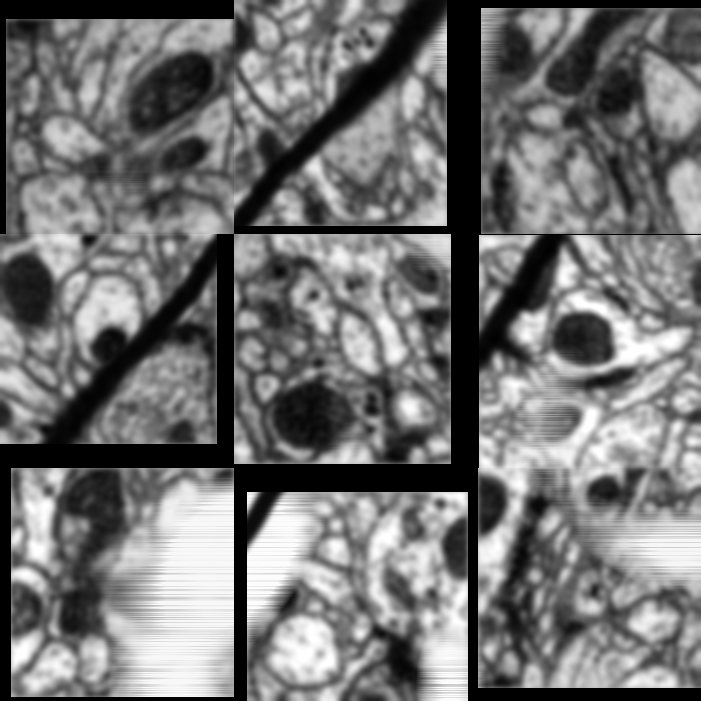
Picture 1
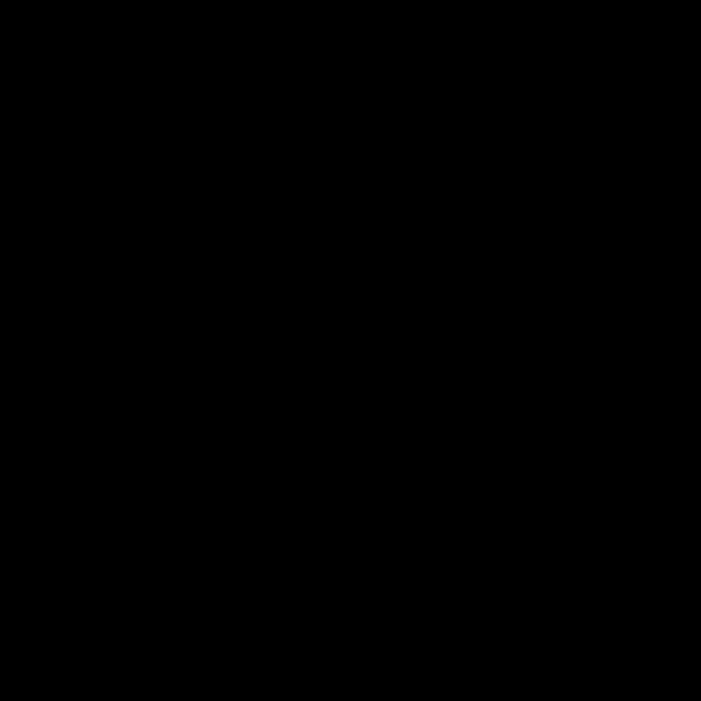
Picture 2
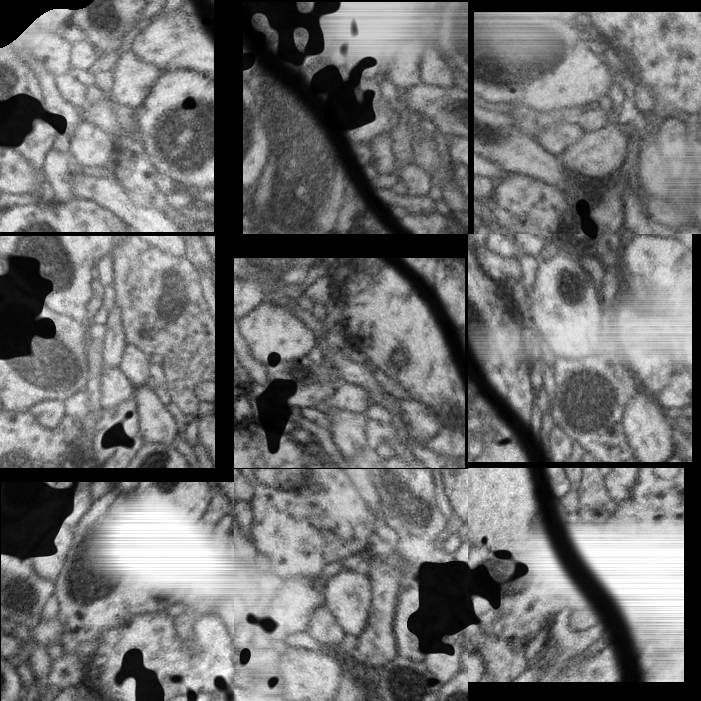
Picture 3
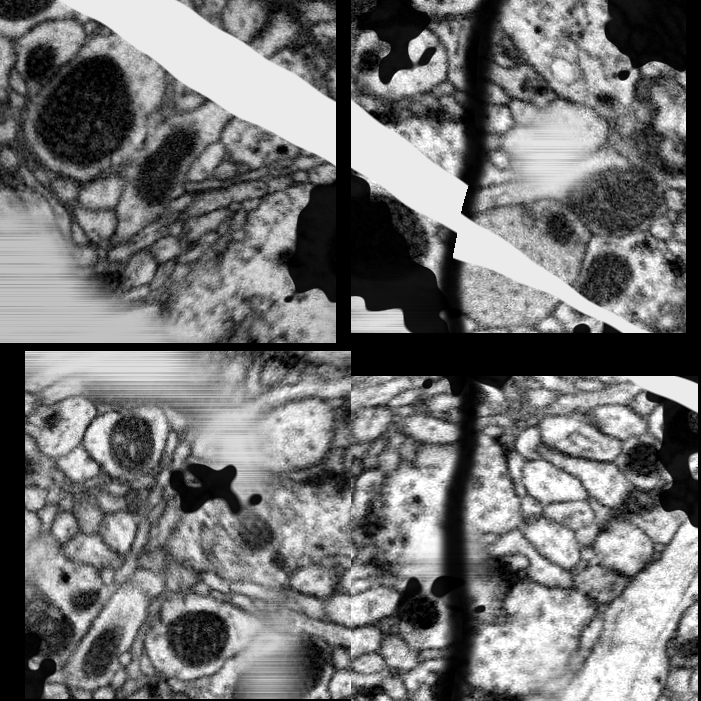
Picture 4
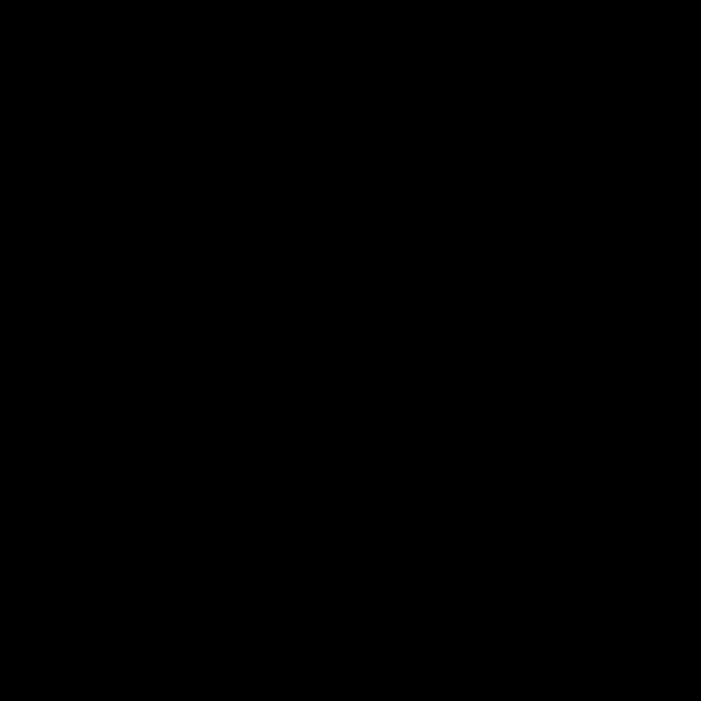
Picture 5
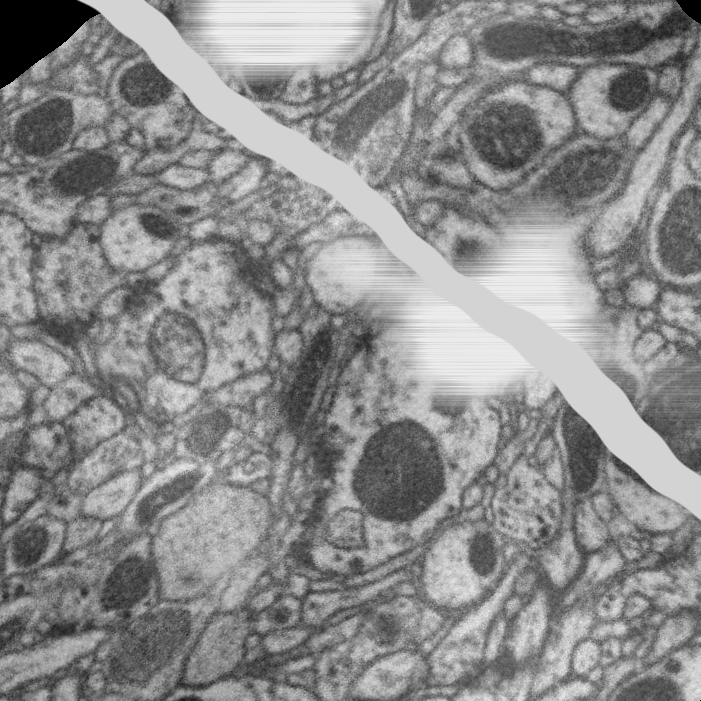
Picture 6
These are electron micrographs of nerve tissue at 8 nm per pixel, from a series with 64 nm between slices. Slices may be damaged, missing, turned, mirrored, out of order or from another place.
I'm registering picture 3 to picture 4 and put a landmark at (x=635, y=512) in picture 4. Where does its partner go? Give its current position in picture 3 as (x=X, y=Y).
(x=352, y=684)

